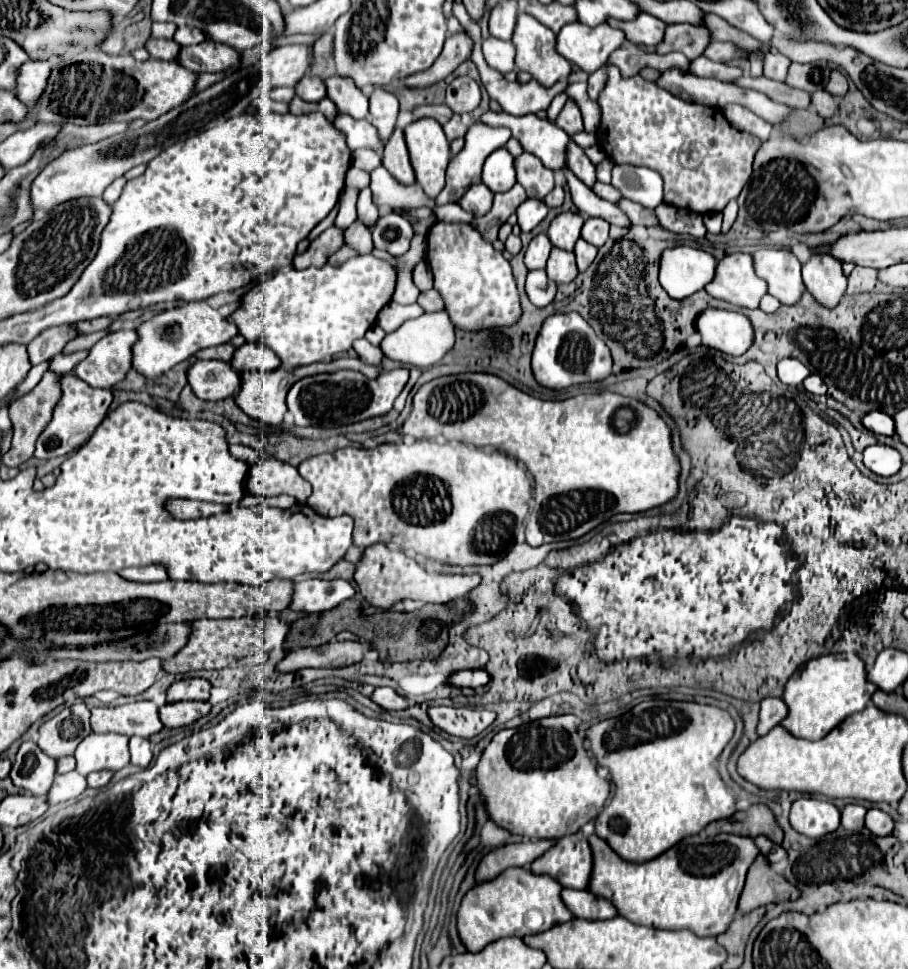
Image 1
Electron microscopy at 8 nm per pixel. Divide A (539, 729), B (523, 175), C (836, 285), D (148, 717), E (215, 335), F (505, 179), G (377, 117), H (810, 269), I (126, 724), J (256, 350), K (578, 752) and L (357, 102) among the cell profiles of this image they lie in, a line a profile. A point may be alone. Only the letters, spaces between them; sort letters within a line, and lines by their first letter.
A K
B
C H
D I
E
F
G
J
L

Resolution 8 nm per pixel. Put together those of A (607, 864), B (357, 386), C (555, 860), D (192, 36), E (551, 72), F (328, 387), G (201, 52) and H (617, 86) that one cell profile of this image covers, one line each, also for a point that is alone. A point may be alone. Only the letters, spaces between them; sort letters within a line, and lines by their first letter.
A
B F
C
D
E
G
H

